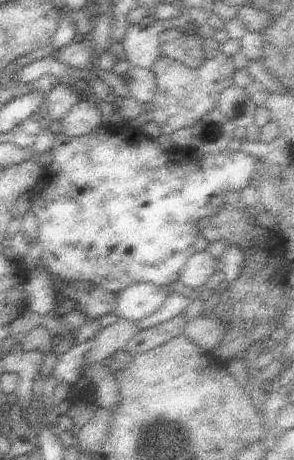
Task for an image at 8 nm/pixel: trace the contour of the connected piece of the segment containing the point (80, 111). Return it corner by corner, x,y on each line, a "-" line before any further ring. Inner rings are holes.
79,101
64,116
61,125
61,134
78,137
89,134
92,130
96,130
96,128
103,125
103,122
102,116
100,116
100,110
94,104
87,101

